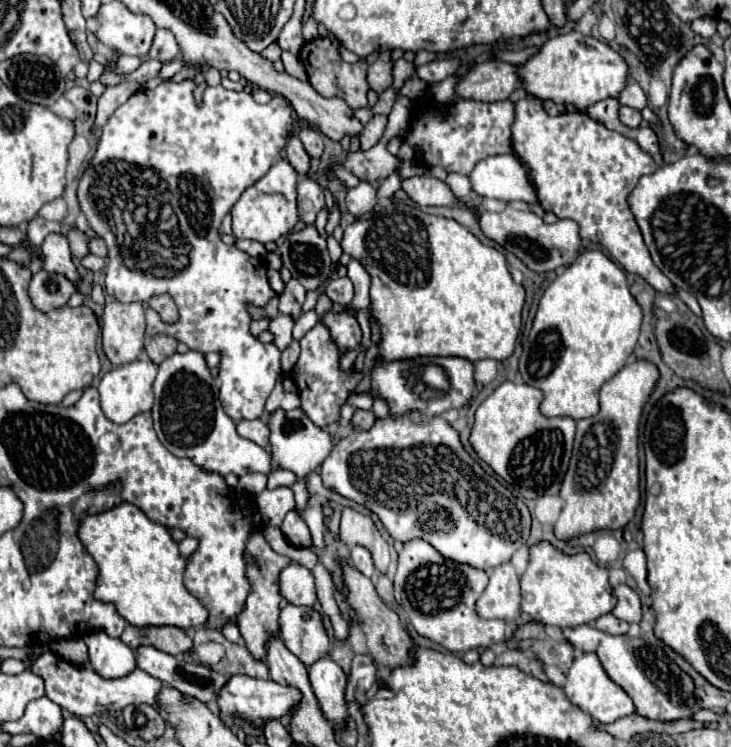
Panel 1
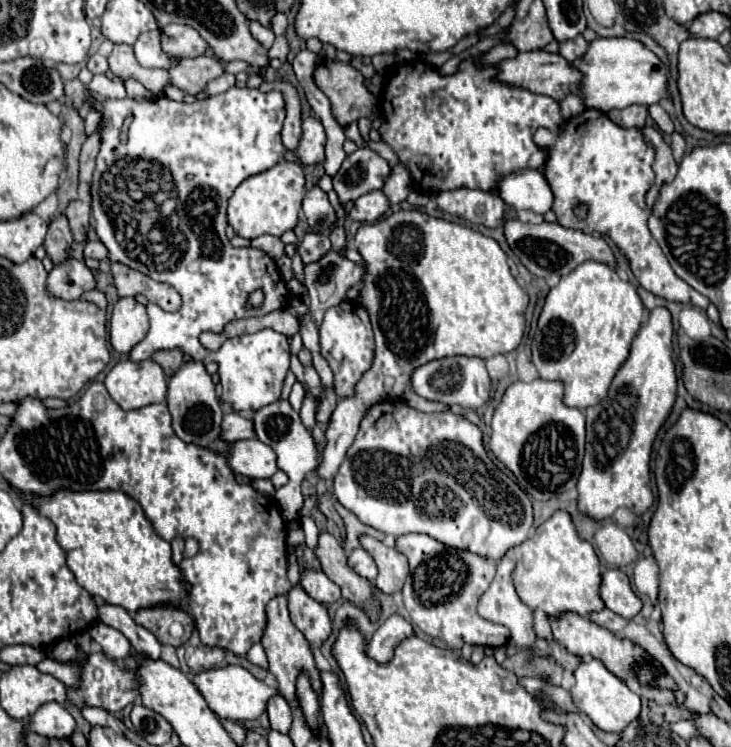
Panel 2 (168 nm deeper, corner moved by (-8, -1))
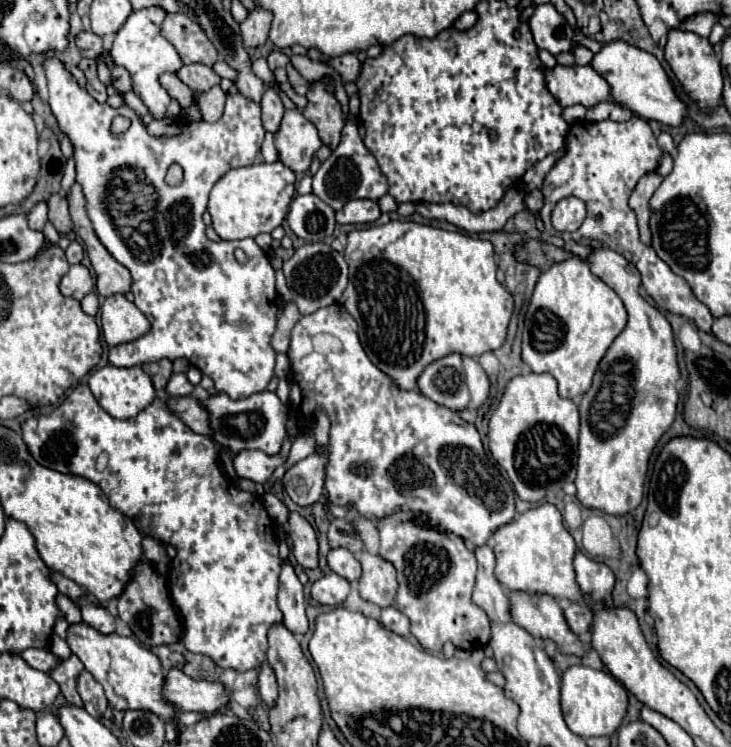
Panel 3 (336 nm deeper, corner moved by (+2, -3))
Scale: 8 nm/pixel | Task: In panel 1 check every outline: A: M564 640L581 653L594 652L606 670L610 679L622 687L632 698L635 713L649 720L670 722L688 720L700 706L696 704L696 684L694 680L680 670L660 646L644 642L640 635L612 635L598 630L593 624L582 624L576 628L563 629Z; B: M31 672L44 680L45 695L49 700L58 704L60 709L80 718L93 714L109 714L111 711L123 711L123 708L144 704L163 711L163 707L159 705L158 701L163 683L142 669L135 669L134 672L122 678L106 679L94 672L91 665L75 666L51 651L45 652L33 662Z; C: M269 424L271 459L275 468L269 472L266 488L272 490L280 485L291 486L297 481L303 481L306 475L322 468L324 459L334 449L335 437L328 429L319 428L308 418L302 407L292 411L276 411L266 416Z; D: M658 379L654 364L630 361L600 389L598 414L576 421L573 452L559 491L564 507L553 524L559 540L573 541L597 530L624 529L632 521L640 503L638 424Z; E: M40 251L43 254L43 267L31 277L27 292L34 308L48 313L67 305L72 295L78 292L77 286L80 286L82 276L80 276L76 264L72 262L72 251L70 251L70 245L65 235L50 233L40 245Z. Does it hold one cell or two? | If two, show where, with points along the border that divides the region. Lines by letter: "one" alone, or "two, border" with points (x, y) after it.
A: one
B: one
C: two, border (275, 467), (279, 466), (289, 469), (298, 480)
D: one
E: two, border (42, 267), (61, 273), (76, 287)

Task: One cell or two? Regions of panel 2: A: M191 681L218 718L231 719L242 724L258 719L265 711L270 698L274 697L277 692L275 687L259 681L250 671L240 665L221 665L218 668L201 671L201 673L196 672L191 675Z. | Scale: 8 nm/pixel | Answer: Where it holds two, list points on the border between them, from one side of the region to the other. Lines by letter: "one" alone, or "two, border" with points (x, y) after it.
A: one

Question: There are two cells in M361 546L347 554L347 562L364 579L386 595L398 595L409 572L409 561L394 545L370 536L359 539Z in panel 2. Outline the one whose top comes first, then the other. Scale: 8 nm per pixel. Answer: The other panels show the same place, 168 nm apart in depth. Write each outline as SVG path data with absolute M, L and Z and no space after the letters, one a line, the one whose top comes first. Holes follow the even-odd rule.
M362 536L359 540L378 568L374 587L386 595L400 594L409 572L409 561L405 555L399 553L394 545L386 547L386 542L380 542L374 537Z
M362 546L357 547L357 549L347 554L347 562L354 573L364 579L369 579L369 582L372 584L375 582L376 576L378 576L377 565Z

